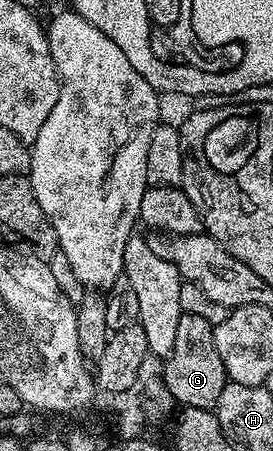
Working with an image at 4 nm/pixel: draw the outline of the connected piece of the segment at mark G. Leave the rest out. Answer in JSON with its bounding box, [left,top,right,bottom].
[160,313,228,410]

